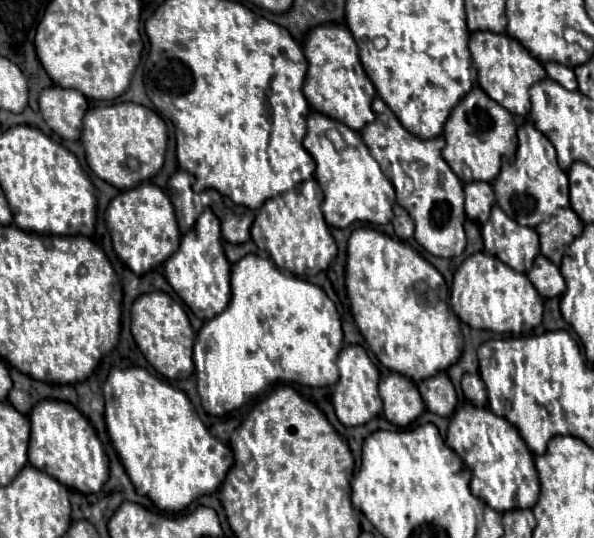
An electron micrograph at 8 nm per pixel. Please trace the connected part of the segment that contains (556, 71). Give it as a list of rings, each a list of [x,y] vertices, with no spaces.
[[[545,63],[545,71],[547,71],[547,75],[549,75],[551,79],[559,81],[565,89],[571,89],[571,91],[577,89],[577,79],[575,79],[573,69],[563,67],[563,65],[559,65],[559,63]]]

